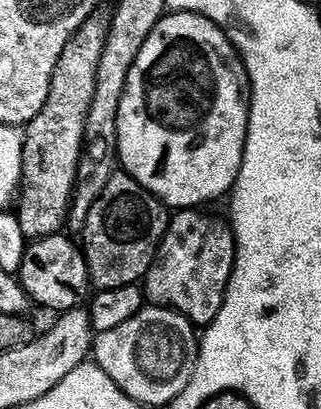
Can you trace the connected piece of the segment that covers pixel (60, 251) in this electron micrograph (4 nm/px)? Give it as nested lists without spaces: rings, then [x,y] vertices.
[[[66,234],[44,236],[27,247],[20,283],[33,303],[35,300],[36,303],[51,308],[54,314],[71,312],[74,308],[83,307],[92,292],[85,251],[79,245],[77,248]]]

